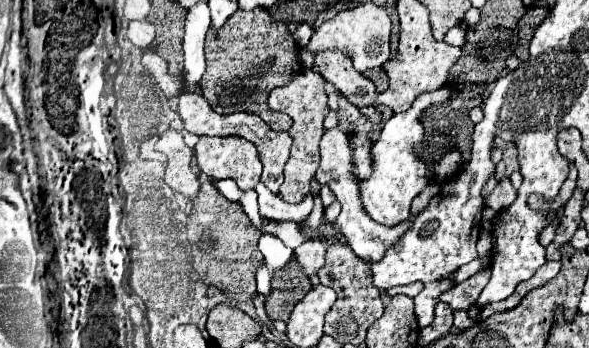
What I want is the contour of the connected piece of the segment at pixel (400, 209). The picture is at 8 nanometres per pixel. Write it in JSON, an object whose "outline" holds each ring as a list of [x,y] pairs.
{"outline":[[[440,87],[438,91],[422,93],[410,111],[396,113],[392,119],[386,121],[384,129],[380,131],[378,141],[372,145],[372,175],[368,179],[358,179],[358,193],[362,201],[362,209],[370,215],[372,221],[378,221],[382,225],[398,225],[408,219],[410,203],[412,199],[434,179],[434,173],[426,167],[426,159],[414,157],[412,147],[424,139],[424,125],[418,119],[422,111],[426,111],[432,105],[440,105],[446,101],[448,89]]]}

